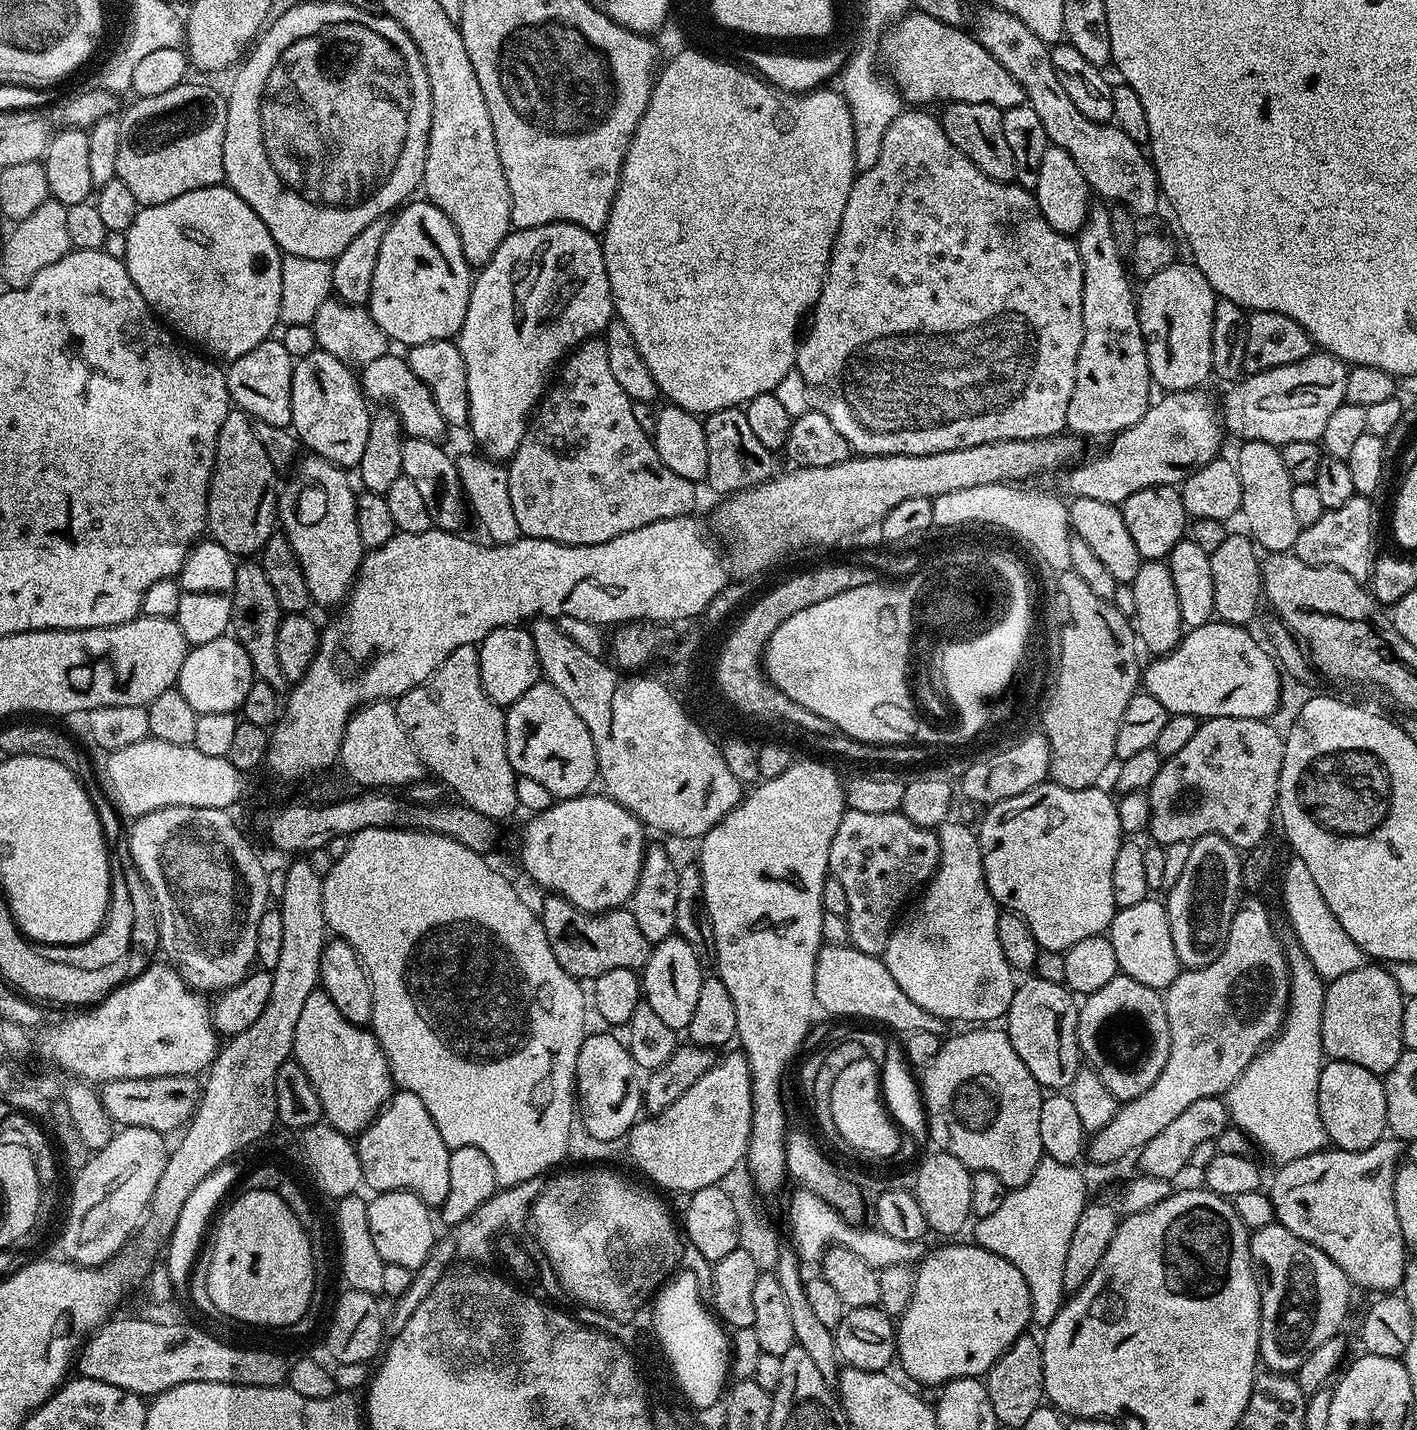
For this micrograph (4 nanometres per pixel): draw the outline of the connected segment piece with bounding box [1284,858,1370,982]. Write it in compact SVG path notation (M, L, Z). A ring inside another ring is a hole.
M1289 860L1288 869L1284 872L1284 908L1288 911L1288 920L1296 935L1295 943L1310 958L1316 973L1325 982L1331 982L1342 978L1342 974L1350 974L1350 970L1364 967L1370 958L1360 949L1358 942L1342 930L1342 922L1338 922L1334 910L1326 906L1326 898L1322 898L1322 890L1318 890L1310 870L1306 870L1301 860Z

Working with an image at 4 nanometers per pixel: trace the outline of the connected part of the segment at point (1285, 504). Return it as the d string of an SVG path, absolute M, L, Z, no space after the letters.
M1246 440L1239 446L1240 453L1234 456L1234 463L1242 482L1240 512L1248 523L1247 531L1265 553L1291 553L1296 547L1301 527L1298 518L1294 518L1290 503L1293 482L1290 474L1286 474L1279 447L1257 440Z

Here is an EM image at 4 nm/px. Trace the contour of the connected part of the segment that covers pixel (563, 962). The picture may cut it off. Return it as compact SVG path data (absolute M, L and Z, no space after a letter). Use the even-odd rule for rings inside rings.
M548 894L545 897L544 905L538 908L538 915L548 935L550 950L554 950L554 958L558 958L558 966L562 966L562 970L577 978L595 978L606 974L606 970L643 969L648 961L650 945L627 907L589 914L575 908L564 896Z

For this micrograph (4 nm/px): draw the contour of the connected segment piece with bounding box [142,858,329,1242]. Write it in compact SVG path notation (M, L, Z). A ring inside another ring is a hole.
M296 858L288 868L288 873L284 876L284 885L280 888L280 905L278 911L282 918L282 954L278 954L278 966L271 969L272 985L270 986L270 998L266 1002L266 1010L242 1030L242 1034L231 1037L228 1044L219 1049L215 1058L206 1069L206 1075L202 1080L202 1091L200 1103L196 1105L195 1113L190 1123L183 1129L184 1137L180 1140L180 1145L173 1147L168 1154L166 1170L162 1170L162 1178L158 1178L158 1186L152 1195L150 1211L146 1216L146 1223L142 1232L148 1236L153 1236L161 1242L167 1241L172 1232L177 1228L178 1214L182 1214L182 1206L186 1206L186 1198L206 1178L214 1171L219 1164L231 1161L235 1152L243 1150L247 1144L256 1144L256 1139L260 1133L265 1133L274 1128L277 1123L276 1118L276 1091L274 1082L281 1066L292 1056L292 1043L294 1042L294 1030L298 1026L298 1017L302 1014L302 1006L306 1003L306 998L317 991L320 979L320 958L324 953L326 935L329 926L324 921L324 907L322 906L322 890L324 882L322 877L314 874L310 870L307 859Z

